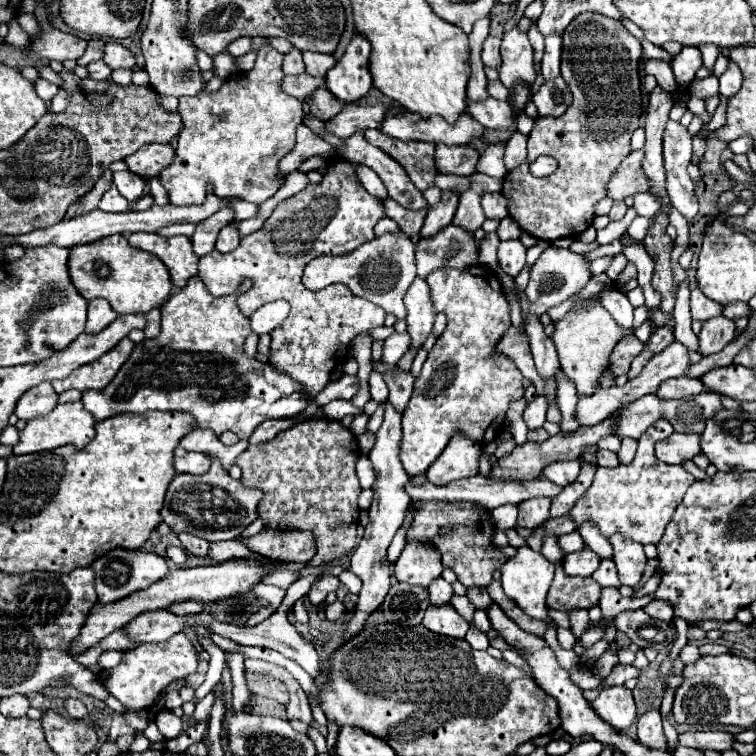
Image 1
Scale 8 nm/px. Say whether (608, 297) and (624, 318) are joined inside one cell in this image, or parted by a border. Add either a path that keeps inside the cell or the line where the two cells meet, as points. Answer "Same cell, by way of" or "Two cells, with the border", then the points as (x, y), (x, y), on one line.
Same cell, by way of (616, 308)

